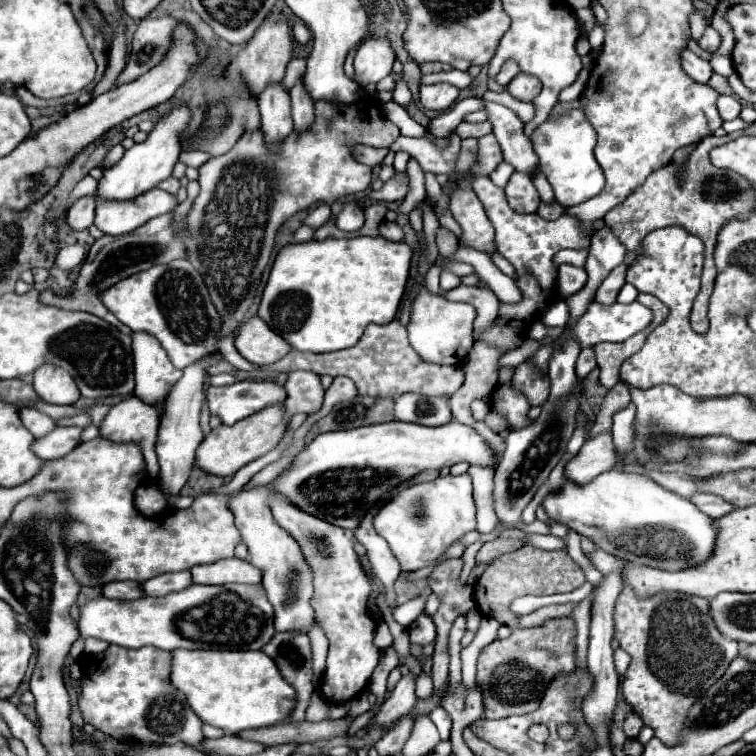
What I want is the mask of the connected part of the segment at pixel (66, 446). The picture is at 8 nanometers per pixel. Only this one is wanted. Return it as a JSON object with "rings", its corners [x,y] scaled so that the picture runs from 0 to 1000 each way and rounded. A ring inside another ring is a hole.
{"rings":[[[74,563],[61,577],[48,579],[42,595],[53,608],[82,606],[85,601],[90,601],[93,595],[98,595],[103,590],[106,571],[108,571],[108,566],[103,566],[103,563],[90,563],[90,566]]]}

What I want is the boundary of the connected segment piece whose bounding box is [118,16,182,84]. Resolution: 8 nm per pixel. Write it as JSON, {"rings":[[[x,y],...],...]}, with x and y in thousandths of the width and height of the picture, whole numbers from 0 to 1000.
{"rings":[[[230,21],[217,24],[190,24],[177,42],[177,53],[172,61],[172,74],[167,90],[156,101],[156,111],[169,111],[185,103],[190,95],[209,87],[209,82],[222,71],[228,61],[230,37],[241,32],[241,26]]]}

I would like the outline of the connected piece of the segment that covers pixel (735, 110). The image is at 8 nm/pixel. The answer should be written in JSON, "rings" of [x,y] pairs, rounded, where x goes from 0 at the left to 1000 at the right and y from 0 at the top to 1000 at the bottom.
{"rings":[[[952,127],[950,130],[950,148],[958,159],[971,159],[979,151],[979,135],[971,127]]]}

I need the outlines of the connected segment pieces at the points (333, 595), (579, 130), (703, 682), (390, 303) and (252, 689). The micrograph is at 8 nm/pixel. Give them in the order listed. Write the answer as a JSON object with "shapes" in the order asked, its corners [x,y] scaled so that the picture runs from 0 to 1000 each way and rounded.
{"shapes":[[[[365,653],[357,656],[357,672],[365,690],[399,722],[399,733],[415,754],[415,788],[410,799],[415,804],[421,828],[429,833],[437,849],[431,886],[426,894],[426,918],[437,931],[463,929],[479,913],[484,913],[489,894],[503,873],[503,860],[492,849],[497,820],[487,812],[484,802],[492,778],[479,778],[479,765],[484,765],[484,759],[474,733],[468,730],[468,704],[394,677],[389,667]]],[[[757,146],[754,151],[746,151],[743,156],[722,159],[704,177],[704,190],[706,190],[706,201],[714,209],[717,228],[722,230],[725,241],[733,243],[735,265],[743,272],[749,275],[762,272],[796,254],[799,230],[783,201],[788,193],[788,175],[780,167],[780,161],[772,156],[770,146]]],[[[831,775],[820,783],[817,796],[812,802],[812,844],[817,847],[817,854],[836,868],[836,876],[823,899],[825,923],[847,944],[852,958],[865,963],[868,974],[878,984],[894,981],[894,974],[902,966],[910,937],[918,931],[923,921],[934,915],[937,907],[942,907],[958,892],[958,886],[979,860],[976,849],[958,844],[947,833],[937,812],[934,791],[907,786],[868,786],[857,794],[849,794]]],[[[471,312],[455,317],[437,315],[426,320],[410,317],[399,323],[378,323],[360,349],[354,376],[347,386],[341,418],[357,431],[357,437],[365,437],[365,442],[373,444],[389,463],[444,466],[452,460],[463,460],[476,450],[481,434],[489,426],[513,429],[516,423],[521,423],[540,370],[542,341],[542,325],[537,325],[534,320],[516,320],[505,312]]],[[[230,860],[230,862],[228,862],[228,878],[225,878],[225,902],[228,902],[235,913],[241,913],[241,918],[246,921],[251,937],[257,939],[257,944],[259,944],[267,955],[272,955],[272,958],[278,958],[278,960],[286,960],[286,963],[294,963],[299,971],[315,971],[315,968],[328,966],[328,963],[362,960],[362,958],[368,958],[368,955],[376,955],[376,952],[384,947],[386,937],[389,937],[389,910],[368,892],[368,884],[362,881],[360,870],[352,868],[347,860],[341,860],[341,862],[315,862],[315,860]]]]}

